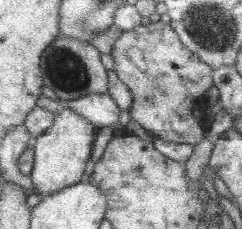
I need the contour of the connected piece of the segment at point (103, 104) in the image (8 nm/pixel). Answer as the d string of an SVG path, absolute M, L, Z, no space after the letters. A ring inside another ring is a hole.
M109 93L89 94L74 100L63 102L68 107L72 107L81 115L85 116L91 123L96 123L99 127L111 127L121 121L120 103Z

